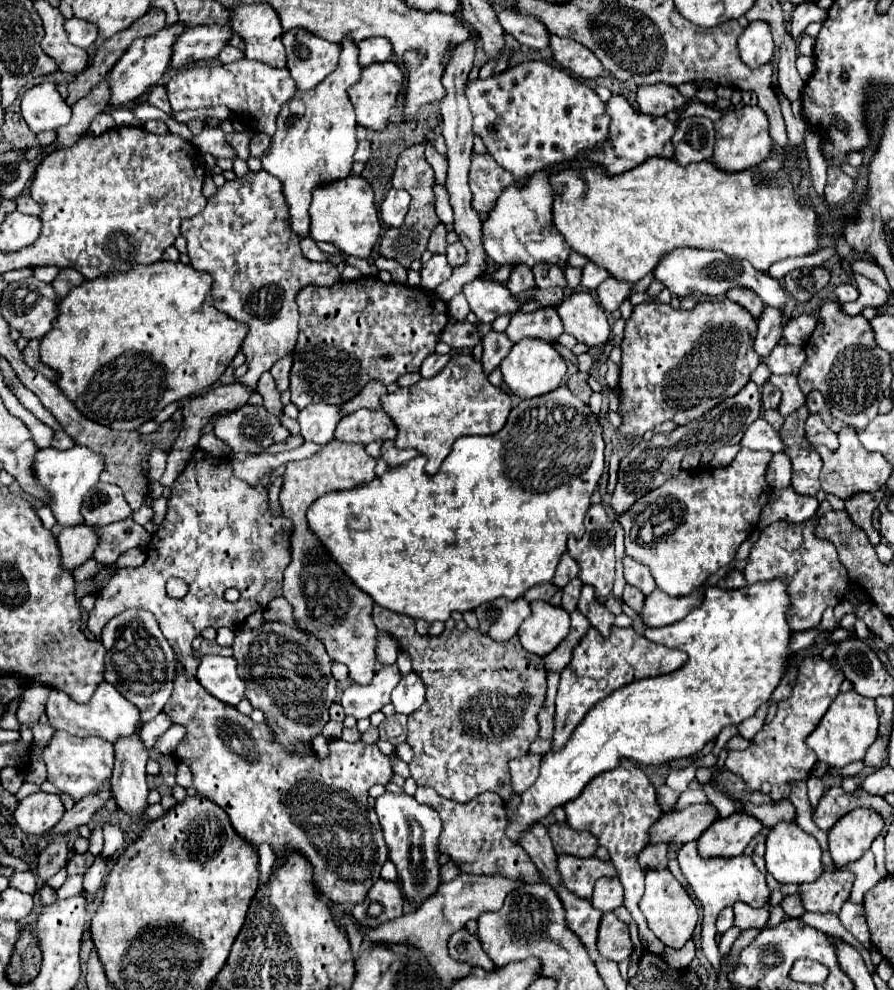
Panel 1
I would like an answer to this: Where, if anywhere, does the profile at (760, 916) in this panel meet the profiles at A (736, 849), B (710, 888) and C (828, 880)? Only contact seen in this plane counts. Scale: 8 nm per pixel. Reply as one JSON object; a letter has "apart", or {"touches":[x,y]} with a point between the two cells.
{"A":"apart","B":{"touches":[748,905]},"C":"apart"}

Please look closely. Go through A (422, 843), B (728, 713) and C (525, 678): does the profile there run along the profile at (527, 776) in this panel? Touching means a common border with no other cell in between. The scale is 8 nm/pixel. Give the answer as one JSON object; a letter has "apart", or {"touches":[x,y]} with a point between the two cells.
{"A":"apart","B":{"touches":[536,777]},"C":{"touches":[509,772]}}

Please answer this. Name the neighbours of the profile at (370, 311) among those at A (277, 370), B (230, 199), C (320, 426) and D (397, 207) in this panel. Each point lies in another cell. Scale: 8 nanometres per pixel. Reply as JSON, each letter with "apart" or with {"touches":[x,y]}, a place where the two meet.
{"A":{"touches":[290,370]},"B":{"touches":[298,309]},"C":{"touches":[319,402]},"D":"apart"}

